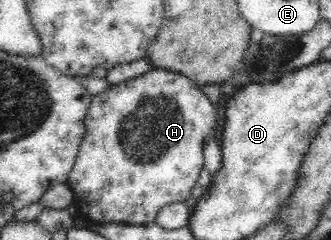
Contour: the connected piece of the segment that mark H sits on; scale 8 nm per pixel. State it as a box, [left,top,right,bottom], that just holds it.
[67,67,220,224]

